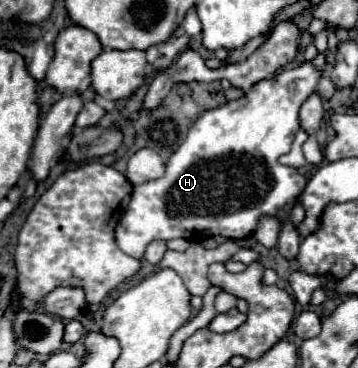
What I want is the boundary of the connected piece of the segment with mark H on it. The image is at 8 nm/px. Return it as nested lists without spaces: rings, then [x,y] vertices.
[[[318,54],[312,64],[302,64],[294,70],[284,70],[270,80],[260,80],[252,90],[240,100],[232,100],[224,106],[204,112],[190,128],[186,140],[170,156],[166,164],[166,174],[158,180],[134,186],[130,204],[124,216],[116,224],[116,244],[118,248],[142,260],[146,246],[152,240],[174,240],[186,238],[192,242],[212,236],[244,238],[256,228],[256,222],[264,214],[272,214],[278,220],[286,218],[286,204],[294,202],[306,186],[306,178],[288,166],[278,162],[280,154],[290,150],[294,132],[300,130],[298,110],[302,102],[314,92],[318,76],[324,70],[324,54]]]

